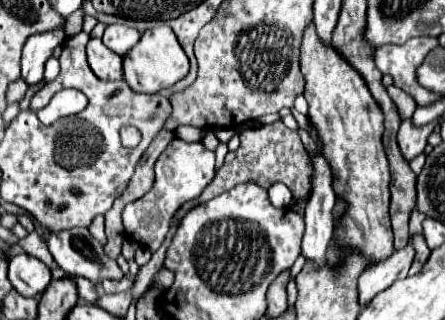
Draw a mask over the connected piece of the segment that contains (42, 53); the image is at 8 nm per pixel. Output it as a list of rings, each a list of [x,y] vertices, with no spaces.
[[[58,27],[48,33],[32,35],[22,51],[22,79],[28,85],[36,85],[44,81],[44,65],[52,57],[54,49],[64,43],[62,35],[64,27]]]

